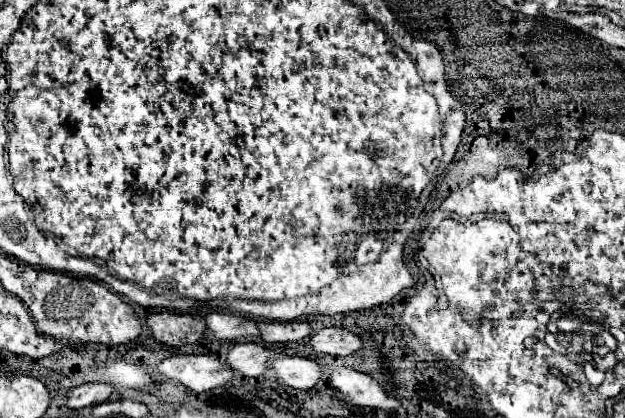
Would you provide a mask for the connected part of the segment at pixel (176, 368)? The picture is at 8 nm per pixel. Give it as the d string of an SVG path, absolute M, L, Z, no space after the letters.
M173 355L157 369L161 375L183 383L195 393L225 387L233 379L233 369L215 355Z

